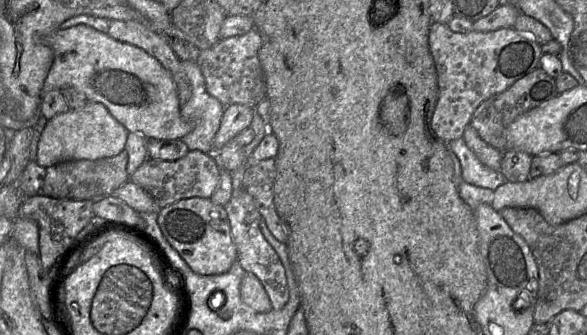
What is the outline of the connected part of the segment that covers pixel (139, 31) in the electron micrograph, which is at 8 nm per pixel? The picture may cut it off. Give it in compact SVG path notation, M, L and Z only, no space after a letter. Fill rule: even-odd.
M110 20L107 34L112 38L137 46L155 57L172 75L181 108L192 96L192 86L182 66L165 39L137 21Z

